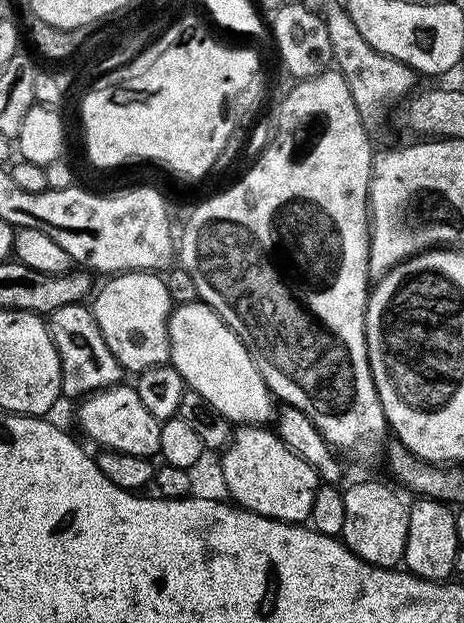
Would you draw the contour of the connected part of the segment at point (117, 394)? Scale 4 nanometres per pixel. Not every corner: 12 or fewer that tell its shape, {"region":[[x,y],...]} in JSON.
{"region":[[132,385],[80,399],[77,422],[98,447],[149,458],[161,422]]}

